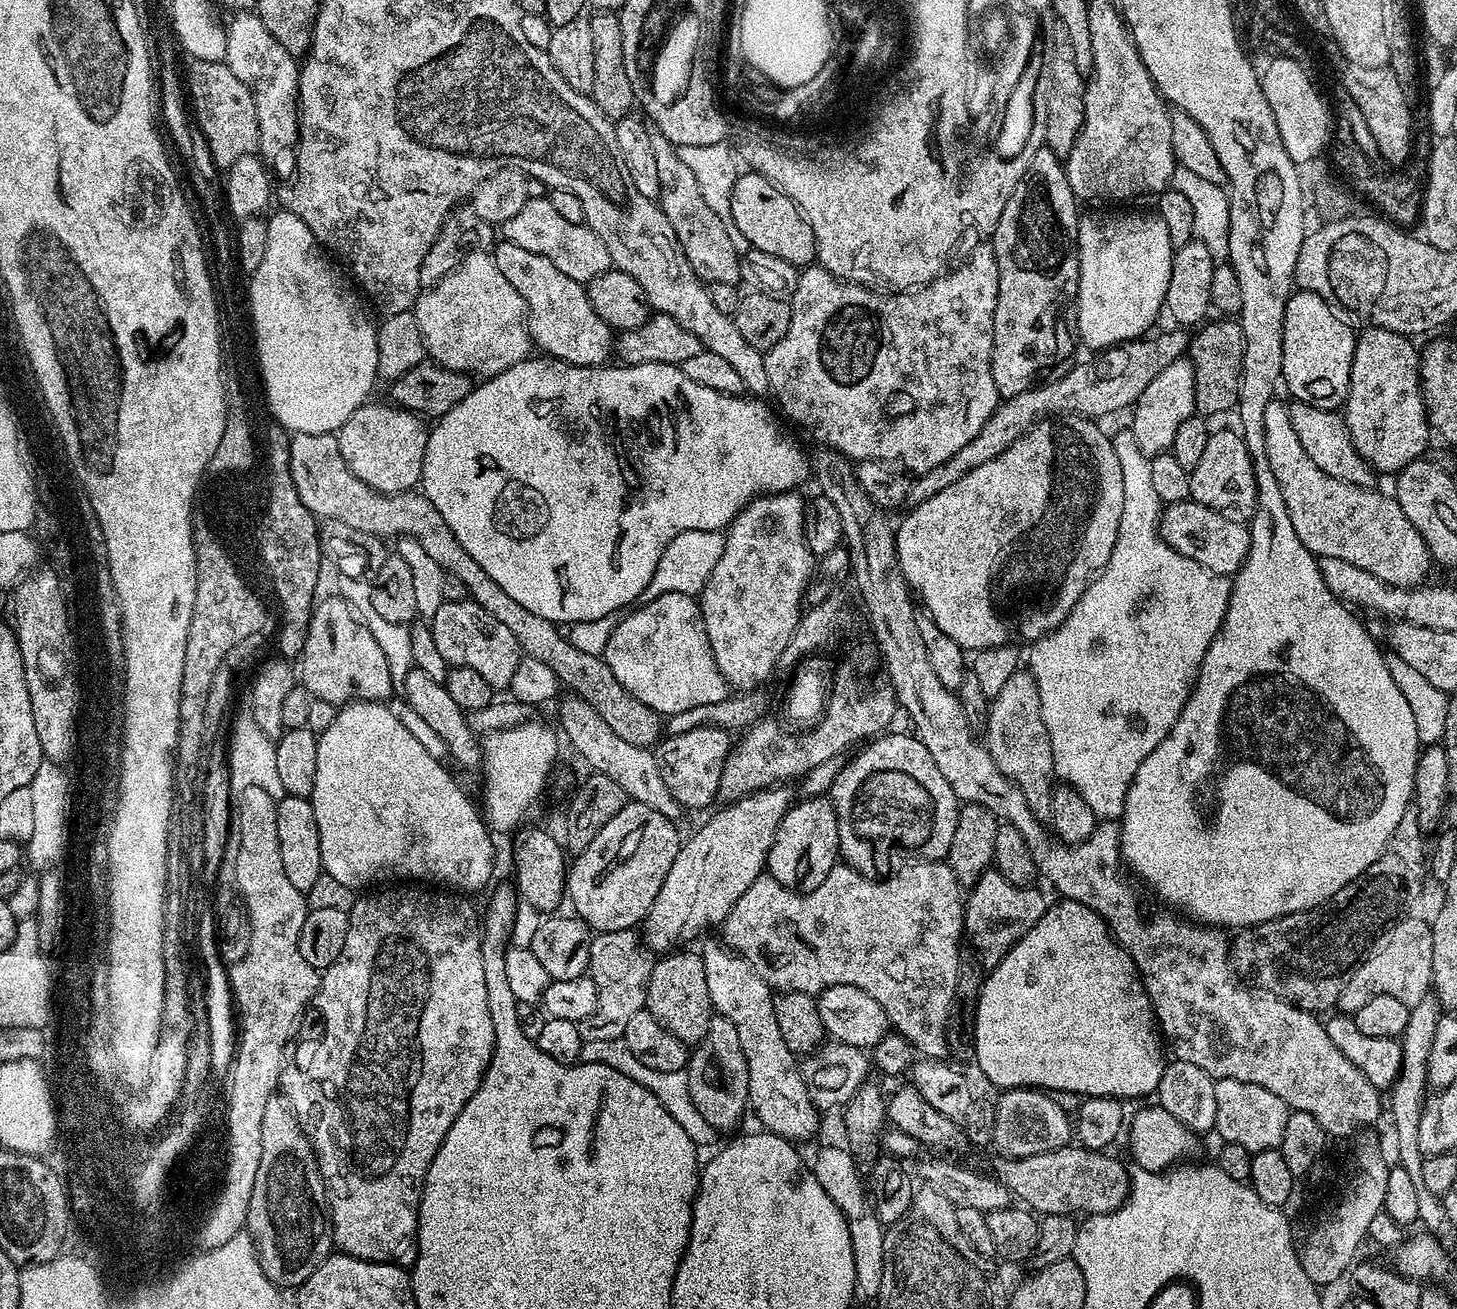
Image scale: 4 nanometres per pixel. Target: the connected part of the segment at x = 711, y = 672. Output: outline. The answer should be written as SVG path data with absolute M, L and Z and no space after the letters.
M671 592L649 600L643 606L645 608L637 607L632 610L637 612L629 611L623 617L625 620L621 619L617 623L604 651L603 658L610 666L610 670L616 672L620 685L634 698L653 706L668 704L671 700L684 700L680 702L686 702L687 707L693 708L717 704L728 699L730 689L718 670L718 662L714 662L714 654L710 650L710 638L706 634L697 597Z

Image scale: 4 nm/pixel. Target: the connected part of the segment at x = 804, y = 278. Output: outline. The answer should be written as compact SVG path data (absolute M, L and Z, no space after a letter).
M991 247L974 249L965 264L958 265L953 272L945 271L922 288L895 294L881 294L871 288L864 288L860 284L837 280L822 267L808 266L800 272L798 286L794 290L790 303L792 317L790 330L786 330L786 338L782 338L782 342L778 342L764 353L769 389L773 393L776 391L776 400L781 408L779 411L785 417L788 415L798 427L805 428L817 440L817 445L833 448L835 452L841 452L853 462L865 460L895 462L908 474L921 474L933 470L934 467L954 457L954 454L962 447L973 442L1002 401L1002 397L994 386L992 373L994 310L998 306L998 262Z

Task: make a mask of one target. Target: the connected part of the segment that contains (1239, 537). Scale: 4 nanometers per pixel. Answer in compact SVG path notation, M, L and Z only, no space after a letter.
M1186 499L1167 505L1160 513L1160 536L1178 554L1194 558L1198 566L1219 576L1231 577L1242 566L1250 546L1250 528L1239 524L1231 515L1202 506L1197 500Z

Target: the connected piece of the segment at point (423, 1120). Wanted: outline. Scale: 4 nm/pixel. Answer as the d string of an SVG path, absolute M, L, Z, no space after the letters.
M424 886L385 888L388 888L385 892L376 892L373 896L361 895L348 911L349 929L346 931L345 948L320 977L318 1004L327 1019L328 1040L324 1040L324 1045L317 1046L315 1050L306 1050L306 1054L302 1054L300 1087L295 1089L290 1104L301 1130L307 1134L308 1141L312 1144L312 1153L316 1155L320 1167L330 1215L331 1243L345 1256L379 1264L399 1264L401 1268L408 1270L416 1262L420 1195L424 1189L424 1179L430 1170L430 1162L434 1162L438 1146L442 1146L450 1126L454 1126L454 1118L462 1114L462 1106L466 1106L466 1102L474 1098L490 1066L496 1043L490 1006L486 1006L486 970L482 970L482 924L478 919L478 908L476 912L475 906L468 901L471 899L460 894L449 894L444 890L429 890Z

